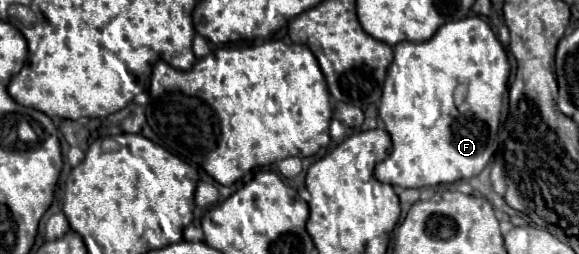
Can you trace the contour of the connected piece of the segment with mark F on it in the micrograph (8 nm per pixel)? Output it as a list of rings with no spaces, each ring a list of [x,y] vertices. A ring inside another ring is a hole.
[[[468,16],[456,22],[448,22],[428,42],[400,42],[394,48],[394,62],[388,68],[380,98],[380,118],[392,138],[392,154],[388,160],[376,166],[376,178],[400,188],[424,188],[436,184],[452,184],[468,180],[484,170],[496,152],[496,132],[500,125],[503,96],[508,89],[510,62],[496,40],[491,25],[480,16]],[[470,40],[478,40],[478,46],[470,46]]]

